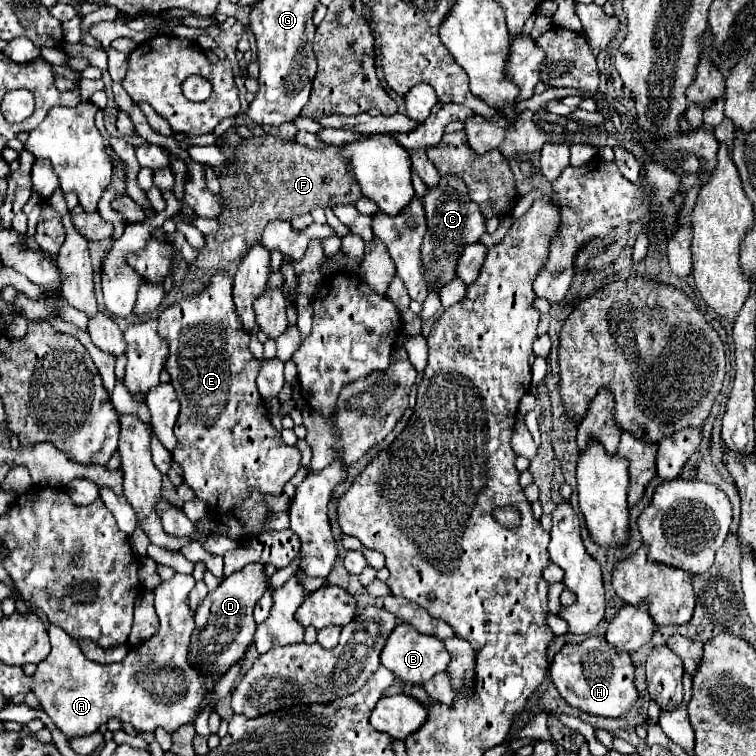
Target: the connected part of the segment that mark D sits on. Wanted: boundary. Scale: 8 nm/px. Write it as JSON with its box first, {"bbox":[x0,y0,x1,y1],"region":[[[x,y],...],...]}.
{"bbox":[188,564,266,674],"region":[[[248,564],[242,570],[224,578],[224,582],[214,592],[210,592],[194,612],[196,628],[192,634],[188,660],[204,668],[206,672],[216,674],[224,674],[236,660],[240,660],[254,640],[256,622],[252,610],[266,592],[266,588],[266,564]]]}

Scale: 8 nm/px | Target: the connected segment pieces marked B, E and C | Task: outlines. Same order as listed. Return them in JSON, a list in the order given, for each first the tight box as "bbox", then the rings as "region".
[{"bbox":[380,624,450,684],"region":[[[398,624],[394,628],[394,632],[390,634],[390,638],[386,640],[386,646],[380,654],[380,662],[390,672],[394,672],[394,676],[398,680],[410,682],[410,684],[424,684],[434,674],[444,672],[448,668],[450,654],[444,648],[442,640],[438,640],[436,636],[426,636],[426,634],[420,634],[418,630],[412,630],[412,626],[408,626],[408,624]]]},{"bbox":[158,274,300,540],"region":[[[216,274],[200,294],[182,298],[178,304],[162,310],[158,332],[160,338],[168,342],[170,354],[164,368],[170,372],[170,382],[180,400],[180,414],[174,426],[178,444],[172,450],[172,458],[182,468],[184,482],[194,490],[196,498],[208,504],[210,516],[228,528],[226,536],[232,540],[248,540],[264,530],[264,522],[272,514],[264,496],[282,494],[284,484],[300,466],[300,450],[282,442],[280,432],[272,426],[264,400],[258,394],[256,376],[260,372],[260,362],[250,354],[250,334],[242,330],[234,310],[232,278],[228,278],[228,274]]]},{"bbox":[422,176,486,284],"region":[[[442,176],[438,188],[428,188],[424,196],[424,208],[426,208],[428,232],[422,242],[422,260],[424,260],[424,266],[428,266],[426,268],[428,284],[432,284],[434,280],[452,282],[454,268],[464,246],[476,242],[486,232],[484,216],[480,214],[480,208],[472,204],[472,200],[468,198],[466,186],[456,176],[450,176],[450,178]]]}]

